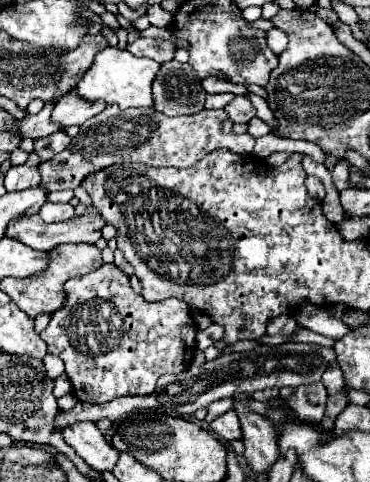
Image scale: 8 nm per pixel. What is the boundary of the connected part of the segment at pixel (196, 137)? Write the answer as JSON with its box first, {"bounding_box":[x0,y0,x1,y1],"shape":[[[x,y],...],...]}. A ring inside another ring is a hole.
{"bounding_box":[41,106,255,192],"shape":[[[107,106],[97,116],[89,118],[79,134],[71,140],[69,148],[59,152],[53,160],[41,162],[41,184],[45,192],[53,190],[75,190],[81,180],[97,172],[99,168],[107,168],[111,164],[123,162],[139,162],[145,166],[175,166],[187,168],[197,164],[203,156],[217,148],[227,148],[237,154],[251,154],[255,146],[255,138],[249,134],[233,134],[231,120],[223,110],[201,110],[191,116],[175,116],[169,118],[155,108],[125,108]]]}

